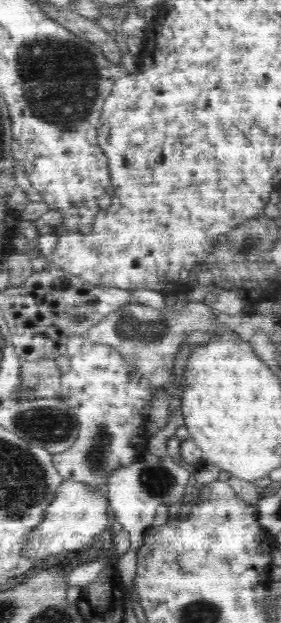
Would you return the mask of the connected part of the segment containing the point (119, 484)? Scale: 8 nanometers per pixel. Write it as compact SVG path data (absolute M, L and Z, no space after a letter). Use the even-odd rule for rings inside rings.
M144 451L135 459L135 463L127 467L119 467L117 471L111 473L107 481L107 498L110 511L112 511L112 521L117 521L123 526L130 535L131 547L127 553L119 556L117 567L123 588L126 592L126 599L131 599L132 585L135 585L137 571L137 552L143 543L144 534L151 529L155 511L165 505L170 507L178 503L181 497L185 497L193 483L193 472L187 465L181 465L175 462L169 454L160 457L152 452Z

